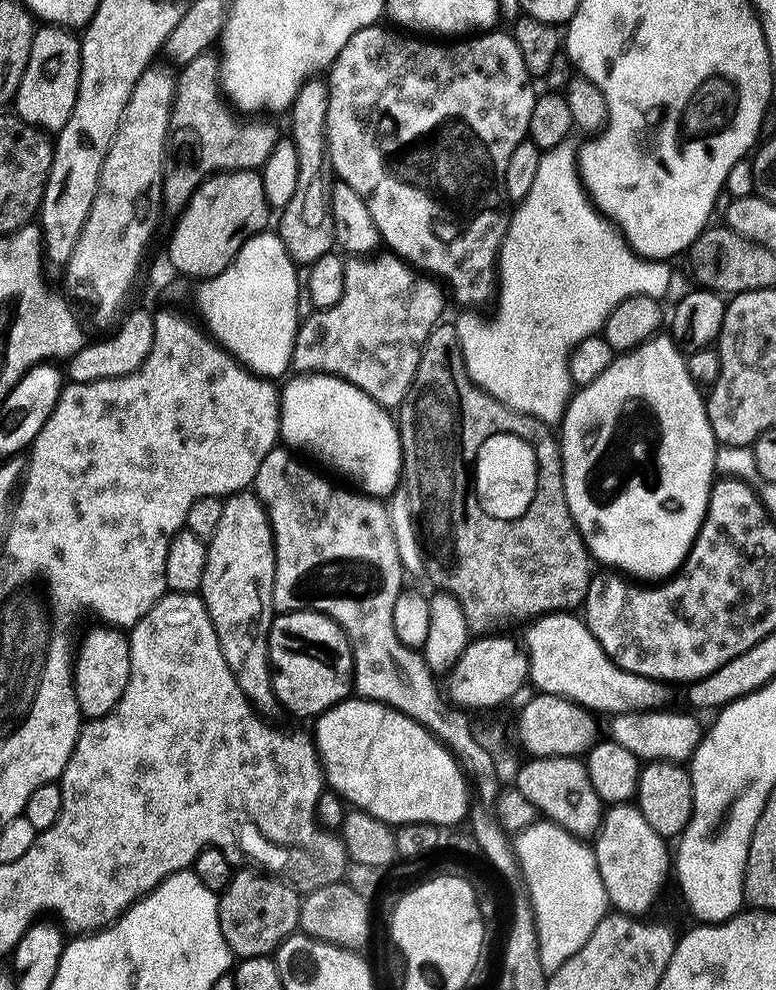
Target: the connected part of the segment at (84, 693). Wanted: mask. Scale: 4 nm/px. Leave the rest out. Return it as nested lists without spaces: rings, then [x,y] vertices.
[[[99,626],[84,641],[79,641],[74,656],[74,690],[80,703],[80,714],[85,721],[106,718],[122,702],[126,686],[130,686],[132,642],[121,629]]]

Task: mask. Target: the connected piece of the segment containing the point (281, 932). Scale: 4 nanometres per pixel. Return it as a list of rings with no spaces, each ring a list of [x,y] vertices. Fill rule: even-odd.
[[[237,871],[219,897],[222,935],[233,957],[240,960],[275,957],[283,949],[280,947],[285,947],[293,934],[300,931],[301,893],[296,893],[299,891],[283,879],[267,875]]]

